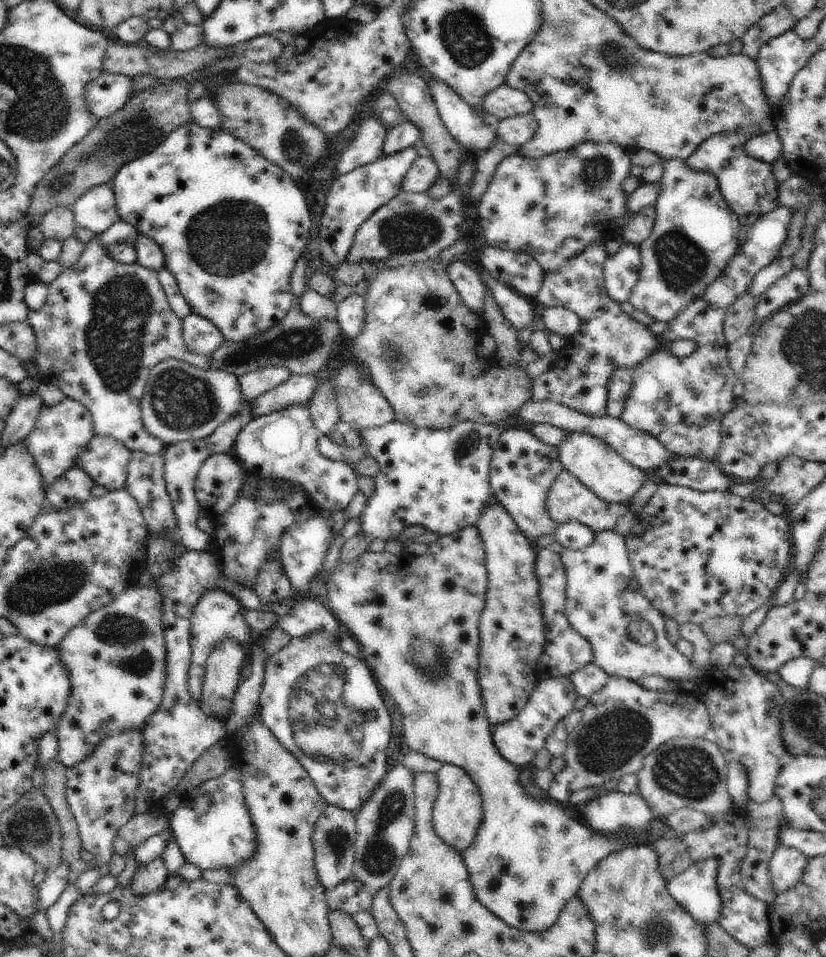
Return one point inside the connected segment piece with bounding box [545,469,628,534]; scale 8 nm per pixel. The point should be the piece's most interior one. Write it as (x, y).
(568, 499)

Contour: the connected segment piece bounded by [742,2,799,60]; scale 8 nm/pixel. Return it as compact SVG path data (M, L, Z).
M782 2L742 36L742 42L744 44L742 53L750 59L756 60L760 48L764 44L786 32L792 31L798 22L798 19L793 18L788 6Z

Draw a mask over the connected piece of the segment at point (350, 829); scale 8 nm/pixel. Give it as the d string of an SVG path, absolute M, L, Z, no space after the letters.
M327 805L315 823L311 840L315 851L315 870L318 881L331 893L334 888L353 875L355 862L354 844L357 838L356 818L352 812Z

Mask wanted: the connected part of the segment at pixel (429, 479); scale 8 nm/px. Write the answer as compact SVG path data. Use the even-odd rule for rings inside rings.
M468 420L447 428L432 429L417 428L413 423L400 423L393 421L392 423L386 424L382 427L363 429L362 431L358 432L362 440L365 442L367 454L378 462L378 465L381 469L380 473L375 478L374 495L368 499L368 504L366 504L364 512L362 512L362 514L360 514L358 517L361 523L361 534L363 536L388 541L391 539L396 539L398 535L404 534L404 531L407 527L412 526L420 526L430 532L436 532L436 534L438 534L440 537L447 536L453 534L454 532L460 532L460 530L465 530L466 528L480 525L486 508L489 508L491 505L495 504L497 499L494 497L493 491L491 490L489 467L495 449L497 448L497 443L501 438L501 433L496 425L486 425L485 423L476 423Z

